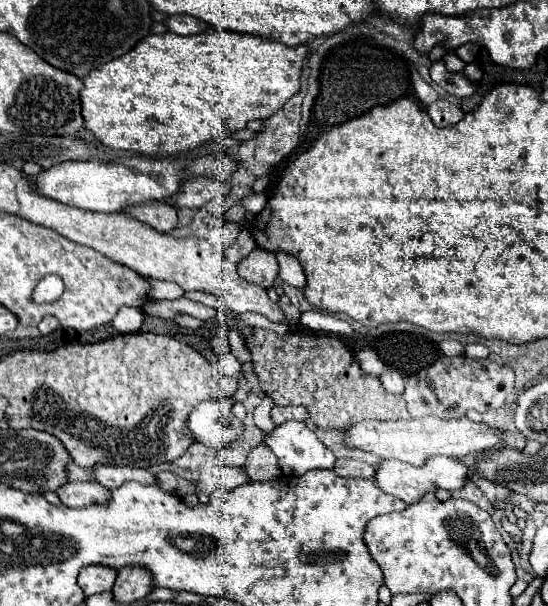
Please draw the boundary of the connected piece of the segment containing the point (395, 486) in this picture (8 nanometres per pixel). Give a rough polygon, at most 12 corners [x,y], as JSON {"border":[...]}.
{"border":[[447,456],[421,468],[383,460],[375,484],[419,502],[427,492],[465,486],[469,468]]}

